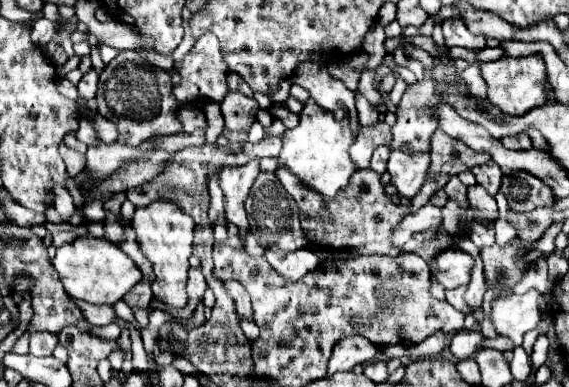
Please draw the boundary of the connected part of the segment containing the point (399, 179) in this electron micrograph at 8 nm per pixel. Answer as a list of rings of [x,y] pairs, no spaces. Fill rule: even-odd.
[[[403,151],[391,153],[387,171],[391,173],[391,181],[395,183],[397,191],[403,197],[411,199],[419,193],[427,177],[429,163],[431,163],[429,153],[413,153],[413,155],[403,155]]]

